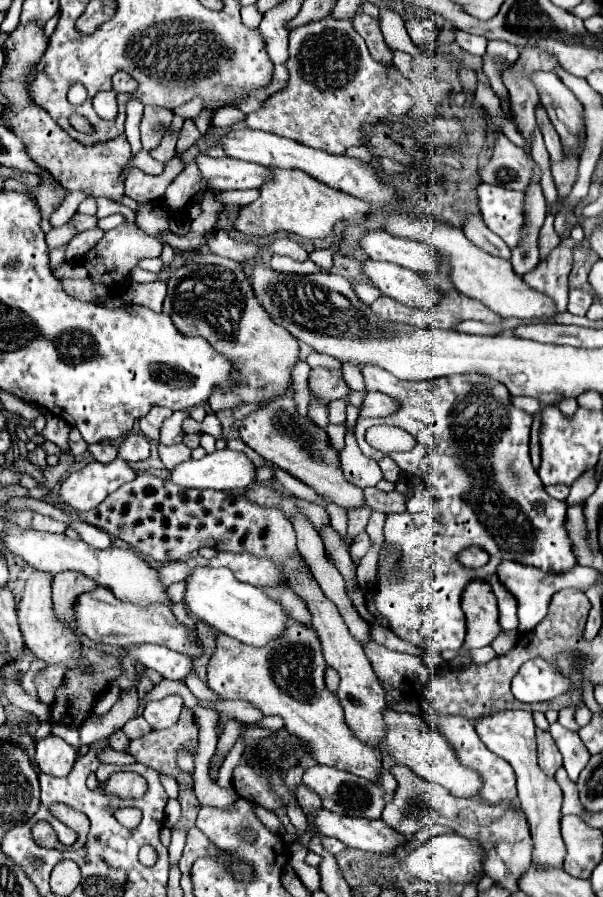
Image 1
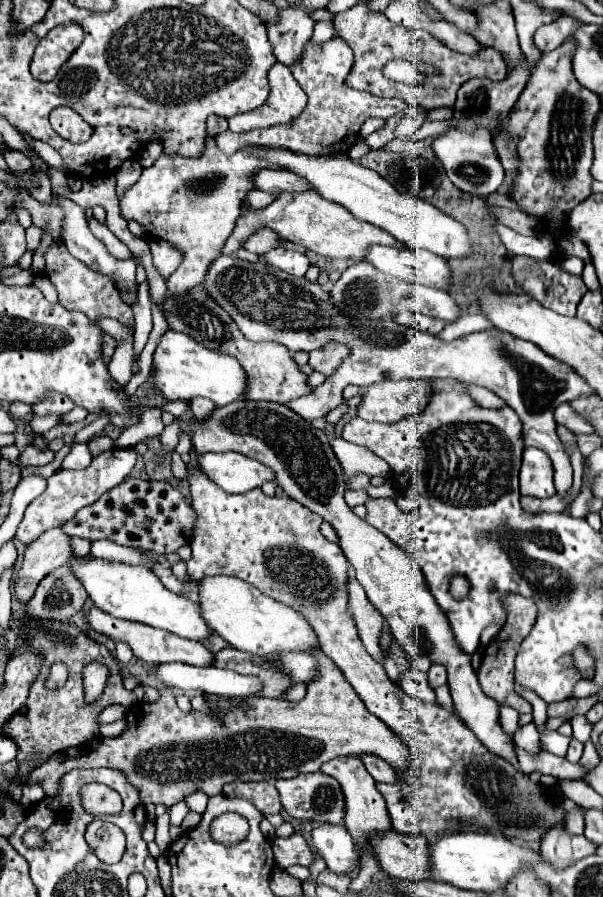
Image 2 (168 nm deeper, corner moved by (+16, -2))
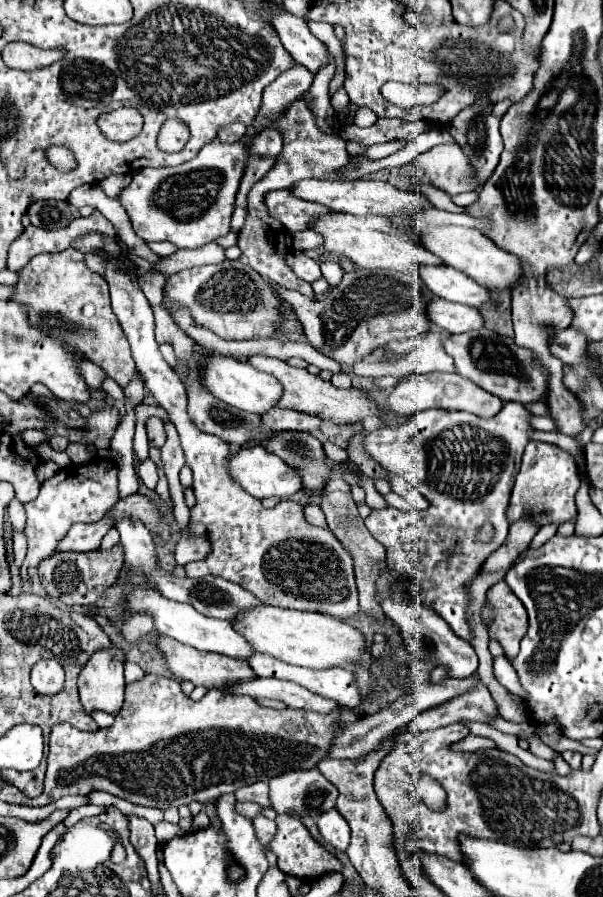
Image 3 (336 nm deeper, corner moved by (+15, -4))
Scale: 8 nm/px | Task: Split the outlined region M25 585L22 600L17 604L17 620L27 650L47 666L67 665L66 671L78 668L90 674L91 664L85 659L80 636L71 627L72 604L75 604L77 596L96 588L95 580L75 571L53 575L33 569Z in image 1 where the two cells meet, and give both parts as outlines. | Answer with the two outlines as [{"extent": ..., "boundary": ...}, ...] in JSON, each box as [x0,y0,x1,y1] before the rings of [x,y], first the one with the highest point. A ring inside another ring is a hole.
[{"extent":[17,569,91,674],"boundary":[[[33,569],[26,581],[22,600],[17,604],[17,620],[27,650],[47,666],[67,665],[66,671],[78,668],[90,674],[91,664],[85,659],[80,636],[72,627],[65,627],[64,623],[55,618],[51,595],[52,580],[53,574]]]},{"extent":[51,571,96,627],"boundary":[[[62,571],[53,575],[51,595],[54,604],[54,615],[57,621],[71,627],[73,606],[76,597],[96,588],[95,580],[75,571]]]}]

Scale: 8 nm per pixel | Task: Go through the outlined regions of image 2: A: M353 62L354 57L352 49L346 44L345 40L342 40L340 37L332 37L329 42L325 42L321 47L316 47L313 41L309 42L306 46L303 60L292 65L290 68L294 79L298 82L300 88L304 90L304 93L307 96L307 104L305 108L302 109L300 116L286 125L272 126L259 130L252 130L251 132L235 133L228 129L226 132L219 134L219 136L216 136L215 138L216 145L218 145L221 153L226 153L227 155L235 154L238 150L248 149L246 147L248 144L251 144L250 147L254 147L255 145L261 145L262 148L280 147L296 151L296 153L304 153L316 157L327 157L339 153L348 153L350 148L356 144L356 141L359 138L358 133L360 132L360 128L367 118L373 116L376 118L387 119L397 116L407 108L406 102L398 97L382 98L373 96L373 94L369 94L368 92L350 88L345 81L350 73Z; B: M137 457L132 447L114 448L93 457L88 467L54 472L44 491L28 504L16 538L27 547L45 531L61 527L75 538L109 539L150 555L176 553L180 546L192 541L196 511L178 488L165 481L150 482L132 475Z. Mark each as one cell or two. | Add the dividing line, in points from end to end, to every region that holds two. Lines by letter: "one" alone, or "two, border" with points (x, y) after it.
A: one
B: two, border (132, 475), (103, 493), (93, 503), (85, 505), (60, 526)

